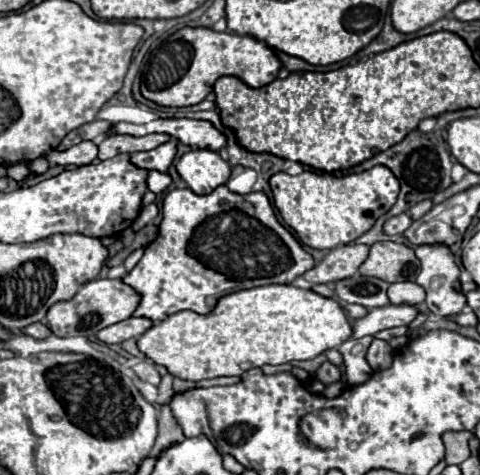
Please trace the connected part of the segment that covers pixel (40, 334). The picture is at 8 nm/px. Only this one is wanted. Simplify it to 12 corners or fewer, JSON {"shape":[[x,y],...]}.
{"shape":[[43,322],[23,328],[31,338],[47,338],[51,330]]}

